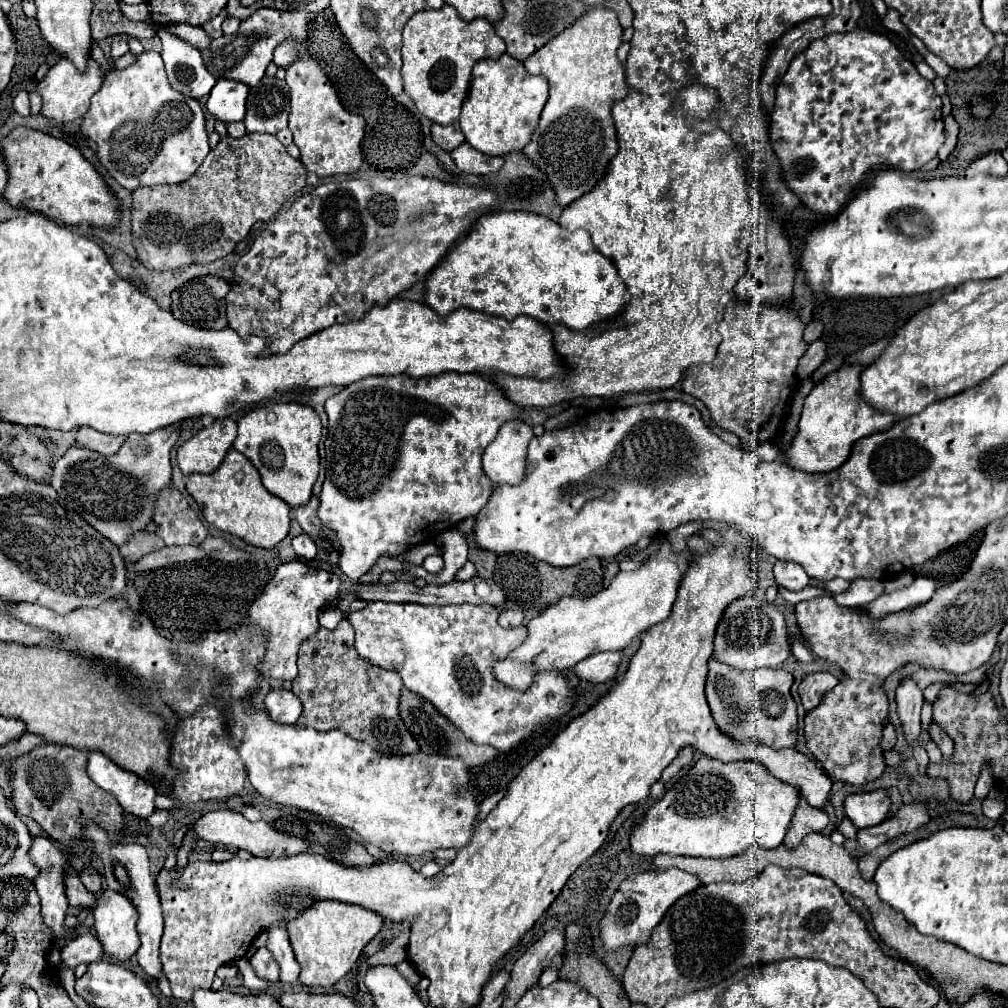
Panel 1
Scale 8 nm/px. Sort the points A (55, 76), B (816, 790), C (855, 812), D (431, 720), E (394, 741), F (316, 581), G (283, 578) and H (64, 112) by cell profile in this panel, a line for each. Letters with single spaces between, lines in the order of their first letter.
A H
B
C
D
E
F G

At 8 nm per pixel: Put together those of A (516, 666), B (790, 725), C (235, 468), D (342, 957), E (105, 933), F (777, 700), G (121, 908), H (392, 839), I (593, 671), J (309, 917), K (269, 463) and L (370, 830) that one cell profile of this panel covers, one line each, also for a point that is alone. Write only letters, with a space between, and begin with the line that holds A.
A
B F
C
D J
E G
H L
I
K

